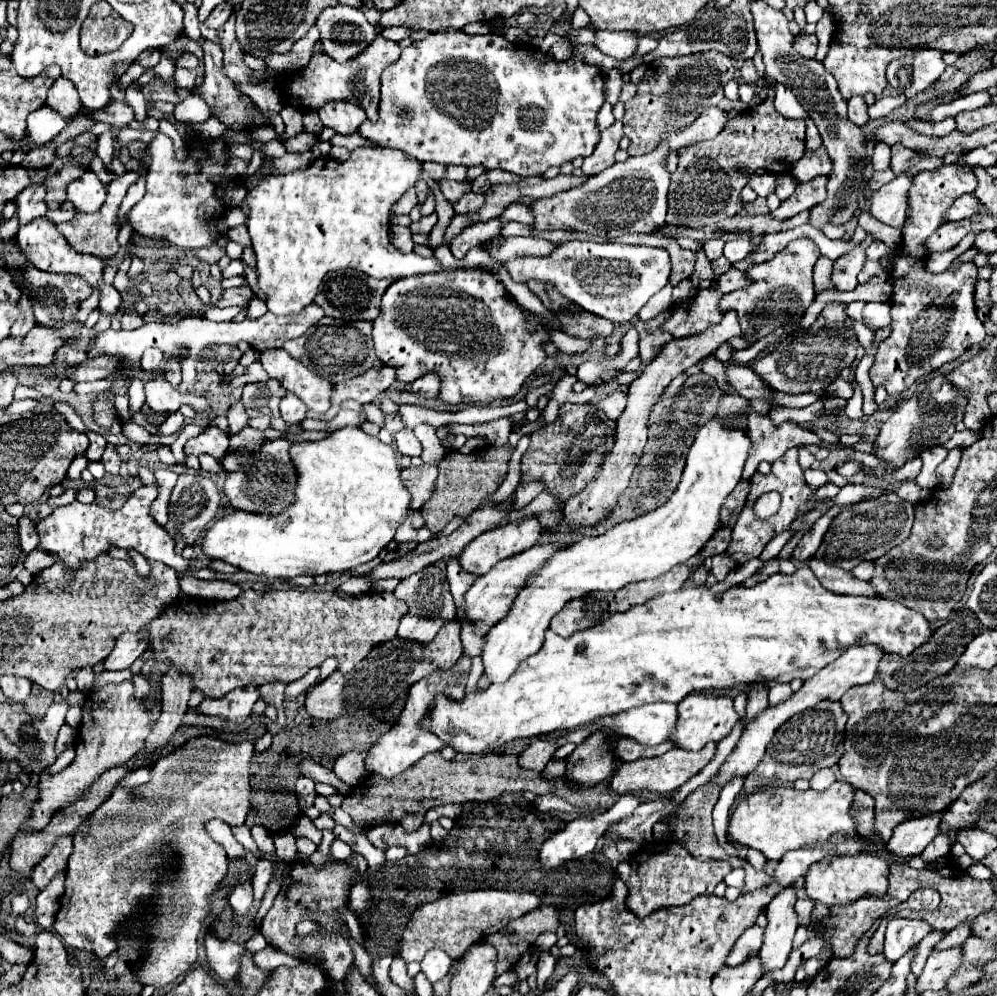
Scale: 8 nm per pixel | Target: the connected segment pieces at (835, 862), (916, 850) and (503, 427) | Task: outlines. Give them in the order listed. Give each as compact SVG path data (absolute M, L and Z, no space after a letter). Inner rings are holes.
M859 852L853 856L831 856L823 862L815 862L805 874L805 892L811 900L823 904L851 904L861 896L875 894L881 896L887 890L889 864L881 858L879 852Z
M945 810L939 814L927 814L919 818L909 818L907 822L899 822L895 826L891 840L887 842L887 850L895 856L917 856L927 844L941 832L941 818Z
M501 418L501 420L495 420L495 422L487 422L487 424L457 424L450 423L445 424L448 432L452 434L463 434L467 438L482 436L485 437L493 446L501 446L501 444L507 444L507 438L513 430L513 422L511 418Z

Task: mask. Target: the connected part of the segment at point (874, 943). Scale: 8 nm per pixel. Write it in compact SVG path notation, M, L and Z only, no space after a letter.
M883 918L883 920L881 920L879 928L875 930L875 934L873 934L873 936L871 936L871 940L869 940L867 951L872 956L883 950L883 934L885 934L885 926L887 926L887 918Z

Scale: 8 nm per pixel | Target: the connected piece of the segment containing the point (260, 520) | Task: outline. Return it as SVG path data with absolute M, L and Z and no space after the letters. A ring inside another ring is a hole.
M345 426L317 442L293 442L289 454L297 470L295 500L281 514L249 514L247 510L235 510L219 518L201 540L205 556L221 558L241 570L269 578L345 572L373 560L379 550L393 540L411 500L399 478L401 466L395 448L381 444L379 438L365 434L361 428Z

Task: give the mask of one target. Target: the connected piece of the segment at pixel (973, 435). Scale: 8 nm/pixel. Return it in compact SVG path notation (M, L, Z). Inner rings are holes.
M966 428L963 432L955 432L950 440L945 442L942 446L947 450L951 450L957 446L967 447L979 439L979 434L979 432Z

